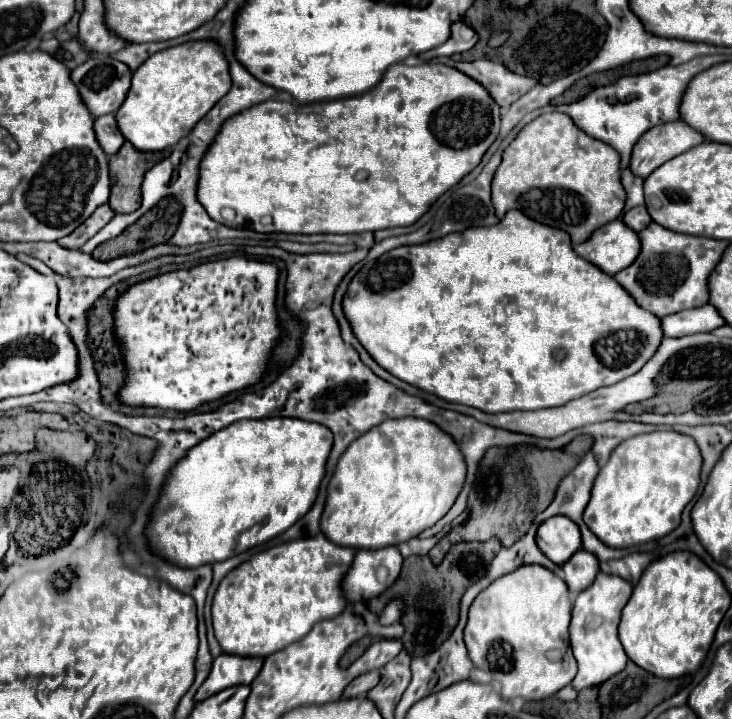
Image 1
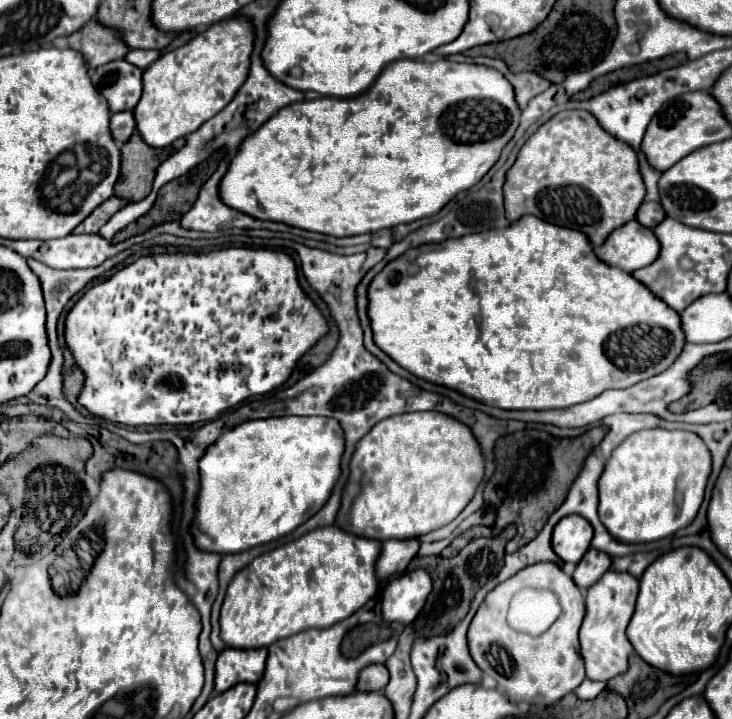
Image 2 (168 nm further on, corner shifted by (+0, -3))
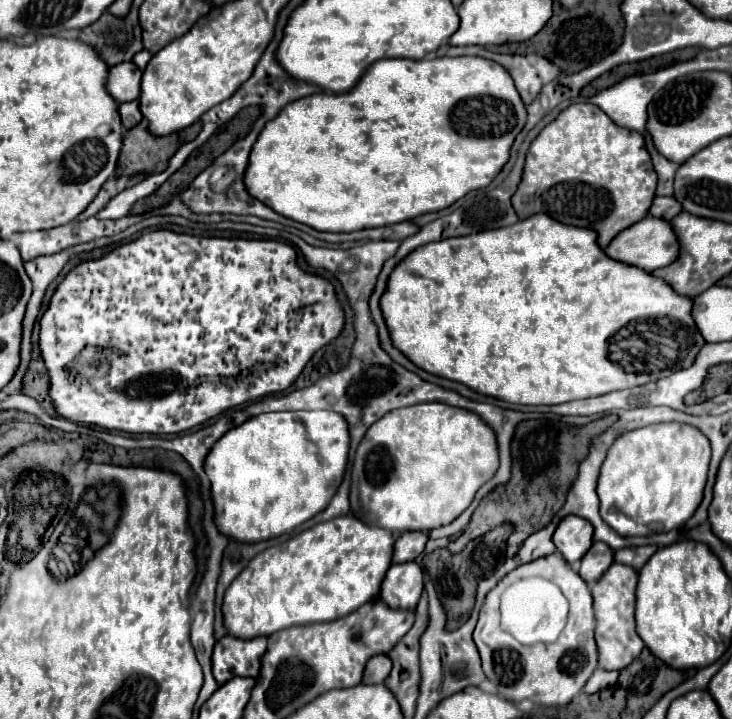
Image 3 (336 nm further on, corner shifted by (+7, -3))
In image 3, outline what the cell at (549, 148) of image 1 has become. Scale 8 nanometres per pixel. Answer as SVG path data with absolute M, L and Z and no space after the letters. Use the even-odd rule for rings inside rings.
M576 103L530 143L512 207L518 219L544 213L564 225L592 229L598 233L596 243L604 249L616 233L648 215L656 183L658 177L644 149L644 137L614 125L596 105Z

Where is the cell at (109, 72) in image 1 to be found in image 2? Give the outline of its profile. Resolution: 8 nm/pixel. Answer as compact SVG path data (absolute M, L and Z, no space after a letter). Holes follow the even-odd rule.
M111 61L91 73L93 85L109 101L111 113L131 111L141 99L141 69L127 61Z

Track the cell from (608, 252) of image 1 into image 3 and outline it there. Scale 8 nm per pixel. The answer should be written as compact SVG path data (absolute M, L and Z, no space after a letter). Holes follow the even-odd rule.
M650 215L644 217L642 221L630 225L628 229L620 231L612 241L610 245L604 249L604 253L614 259L614 261L620 261L620 263L628 263L628 265L634 265L634 267L640 267L644 271L654 271L658 267L664 267L668 263L672 263L676 257L678 257L678 243L676 243L676 237L672 233L672 227L668 221L664 219L652 219Z

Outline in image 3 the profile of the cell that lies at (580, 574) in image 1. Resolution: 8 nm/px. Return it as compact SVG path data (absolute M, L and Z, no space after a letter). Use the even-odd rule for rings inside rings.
M592 543L588 553L580 559L578 569L578 575L586 581L588 587L592 587L592 583L600 579L600 575L608 569L608 565L612 565L612 555L614 551L606 543Z

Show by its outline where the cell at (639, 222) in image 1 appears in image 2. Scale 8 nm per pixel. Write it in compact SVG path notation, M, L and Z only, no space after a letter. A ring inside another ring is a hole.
M643 203L639 213L637 213L637 221L643 223L645 227L657 227L663 219L665 219L665 211L663 211L663 205L659 203Z

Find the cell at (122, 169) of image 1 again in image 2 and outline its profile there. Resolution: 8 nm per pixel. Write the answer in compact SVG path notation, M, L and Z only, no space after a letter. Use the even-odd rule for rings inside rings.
M133 133L121 147L121 177L115 183L115 195L127 201L143 199L151 191L155 171L163 161L161 153L163 149L147 147L141 135Z

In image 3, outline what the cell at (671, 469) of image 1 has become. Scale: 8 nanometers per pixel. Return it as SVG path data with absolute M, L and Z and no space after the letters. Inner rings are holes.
M658 423L628 431L612 443L600 467L600 517L618 535L652 535L682 527L702 501L710 443L684 423Z

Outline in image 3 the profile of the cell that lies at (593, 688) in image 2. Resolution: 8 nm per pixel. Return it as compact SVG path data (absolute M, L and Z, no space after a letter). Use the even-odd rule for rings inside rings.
M596 669L594 675L588 679L588 683L584 685L584 693L598 693L600 689L606 689L606 687L612 687L616 685L616 679L618 679L618 673L616 671L600 671Z

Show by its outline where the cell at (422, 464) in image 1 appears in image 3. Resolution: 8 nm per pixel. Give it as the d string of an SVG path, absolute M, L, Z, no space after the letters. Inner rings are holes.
M420 403L404 409L394 409L378 419L358 445L352 471L358 477L360 503L364 513L372 515L378 527L392 531L394 535L406 531L424 531L452 523L474 499L476 491L492 479L498 469L498 449L492 429L460 407L448 407L444 403Z

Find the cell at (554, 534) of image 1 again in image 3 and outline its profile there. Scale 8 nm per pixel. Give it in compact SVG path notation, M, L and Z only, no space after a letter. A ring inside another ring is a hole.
M568 515L564 517L558 527L556 533L552 537L556 549L560 555L564 555L566 563L576 563L584 557L584 553L588 551L588 547L592 545L592 525L576 515Z

